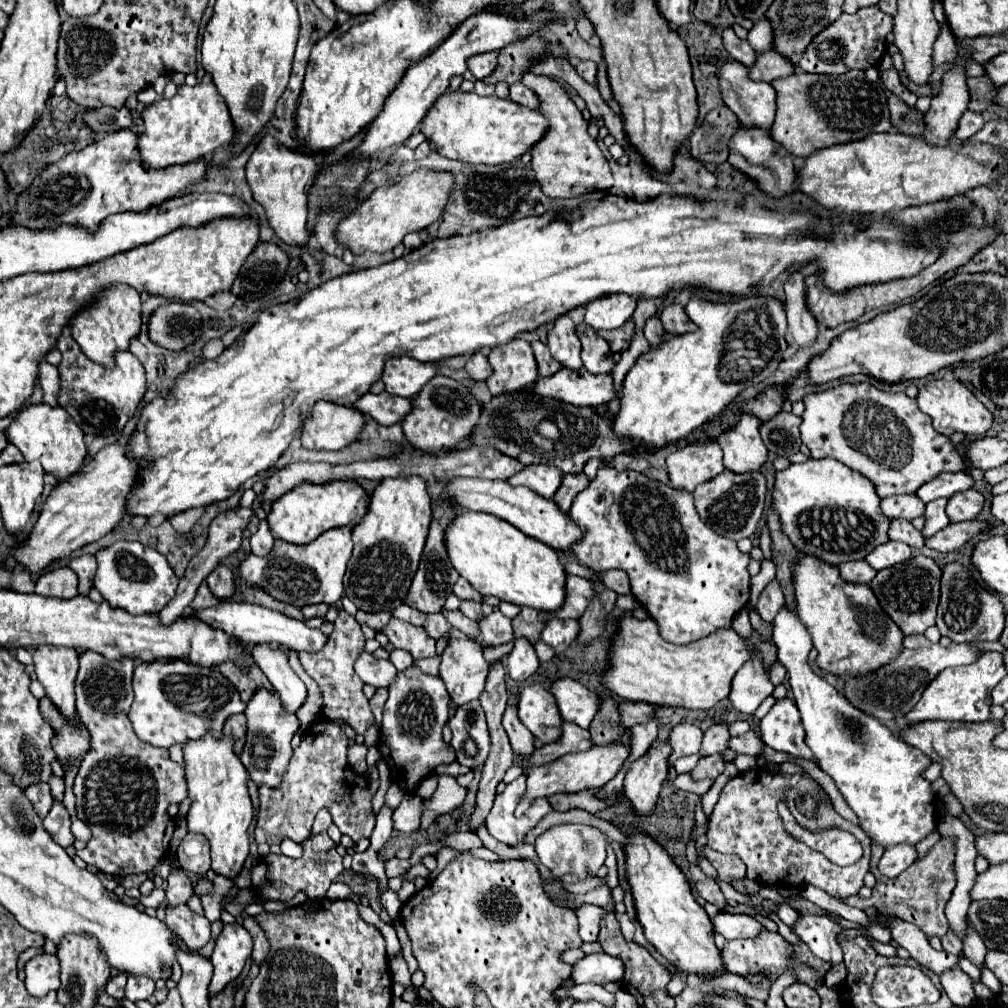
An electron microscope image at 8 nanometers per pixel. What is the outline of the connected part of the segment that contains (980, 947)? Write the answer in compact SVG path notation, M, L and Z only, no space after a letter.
M968 928L968 936L966 936L966 942L964 942L964 956L978 968L982 968L982 962L984 962L984 956L986 956L986 946L982 940L978 940L978 934L972 932Z

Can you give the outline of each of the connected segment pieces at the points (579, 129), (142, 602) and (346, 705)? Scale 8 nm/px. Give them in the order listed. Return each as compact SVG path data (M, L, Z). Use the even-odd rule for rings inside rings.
M526 72L522 83L542 98L540 112L548 118L548 134L532 148L532 170L542 192L548 198L576 198L586 192L606 192L614 186L610 166L600 152L596 140L588 134L588 122L582 118L582 112L574 106L566 90L551 78Z
M114 542L112 546L96 554L98 572L94 576L94 588L104 596L104 600L116 608L130 614L156 614L160 612L176 594L178 578L170 568L166 556L144 546L140 542Z
M340 610L338 618L334 620L334 632L328 636L328 644L324 644L324 648L320 652L312 652L312 654L300 652L302 668L320 688L322 716L332 722L344 718L354 728L356 734L364 734L368 730L368 726L374 724L374 716L368 708L368 698L362 692L364 682L354 672L354 662L356 662L360 650L364 648L364 640L366 638L360 630L360 624L354 620L354 616L348 616L344 610Z

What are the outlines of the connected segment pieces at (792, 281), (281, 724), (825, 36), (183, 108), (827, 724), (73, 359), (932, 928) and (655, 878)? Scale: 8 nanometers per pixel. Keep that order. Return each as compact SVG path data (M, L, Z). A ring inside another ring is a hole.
M802 272L790 274L790 278L784 282L784 294L786 294L786 318L788 318L786 340L798 346L812 344L818 334L818 322L812 316L812 312L808 312L808 306L804 304Z
M266 688L256 690L256 696L252 696L252 700L246 704L244 714L246 714L246 744L240 754L240 760L256 784L278 786L292 758L290 740L300 726L298 718L290 712L284 712L280 708L280 696L276 696L276 692L268 692Z
M878 6L860 8L854 14L842 14L812 40L806 52L798 58L798 66L804 72L814 74L844 74L848 70L866 70L878 66L886 54L888 32L892 32L892 16L880 12Z
M212 82L180 86L176 96L172 96L170 100L162 98L146 106L142 110L142 120L144 130L138 134L138 150L142 164L148 170L196 162L204 154L214 152L218 146L232 142L234 138L234 126L228 114L228 106Z
M782 606L774 618L774 644L778 648L778 660L788 670L794 702L802 714L802 724L806 728L806 744L814 752L814 758L820 764L820 768L834 778L848 806L858 814L860 828L874 842L882 846L892 846L902 842L918 844L924 836L928 836L936 828L936 798L930 790L930 782L920 776L930 764L928 756L924 756L918 748L904 744L904 740L894 736L876 718L854 708L834 686L830 686L826 680L822 680L810 670L806 658L808 652L812 650L812 638L806 626L800 622L798 614L792 612L788 606Z
M64 326L64 332L56 340L56 348L62 352L62 362L58 366L62 386L58 394L58 404L76 420L84 434L92 436L112 436L124 428L124 424L136 414L136 408L146 392L144 366L140 360L124 350L116 352L114 366L100 366L84 356L80 346L72 340L70 328Z
M942 836L922 860L916 860L906 872L902 872L896 878L880 876L878 870L870 868L870 872L876 876L876 886L872 888L872 896L868 898L870 906L878 908L878 912L896 914L898 918L916 924L920 930L924 930L926 936L942 938L948 932L948 920L944 916L944 906L956 886L954 856L956 856L954 838Z
M632 830L630 840L622 846L626 854L626 878L632 888L636 918L642 924L646 940L680 972L712 976L722 970L720 950L714 946L714 932L708 914L694 900L690 884L668 852L644 832Z

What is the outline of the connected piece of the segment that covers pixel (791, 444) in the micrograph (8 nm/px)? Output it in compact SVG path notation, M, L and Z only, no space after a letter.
M780 412L760 426L762 440L768 452L776 456L790 456L800 450L800 418L792 412Z

